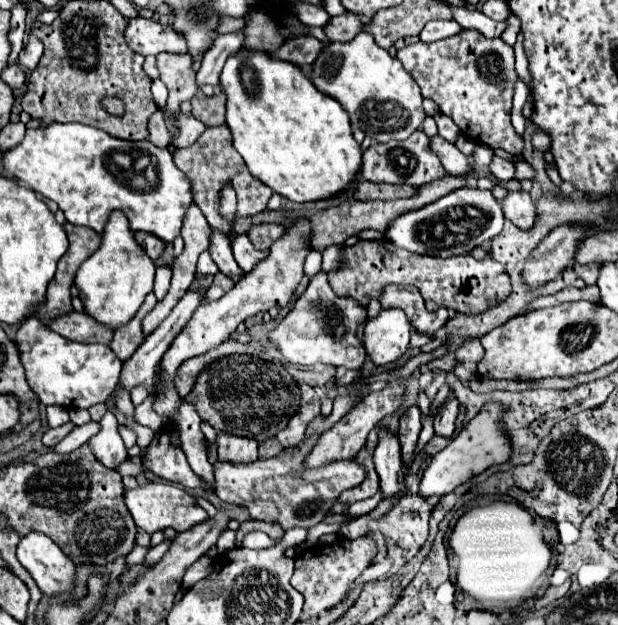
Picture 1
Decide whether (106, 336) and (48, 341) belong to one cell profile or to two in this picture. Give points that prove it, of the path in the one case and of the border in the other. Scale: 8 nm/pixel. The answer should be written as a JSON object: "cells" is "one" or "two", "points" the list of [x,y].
{"cells":"two","points":[[46,324],[51,331],[77,343],[110,345]]}

